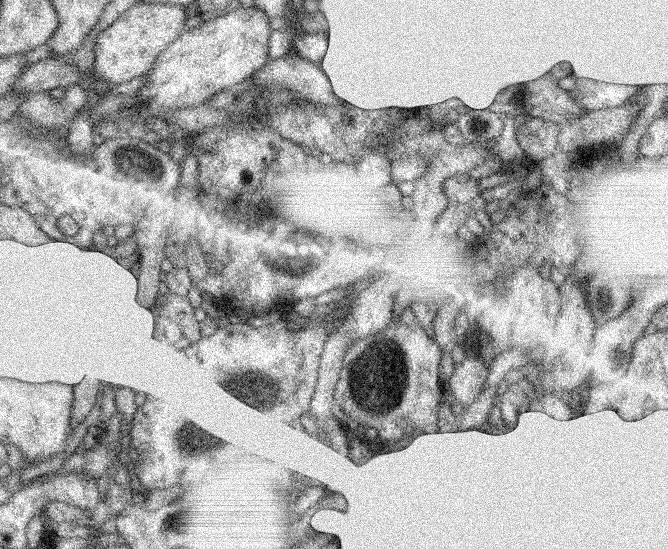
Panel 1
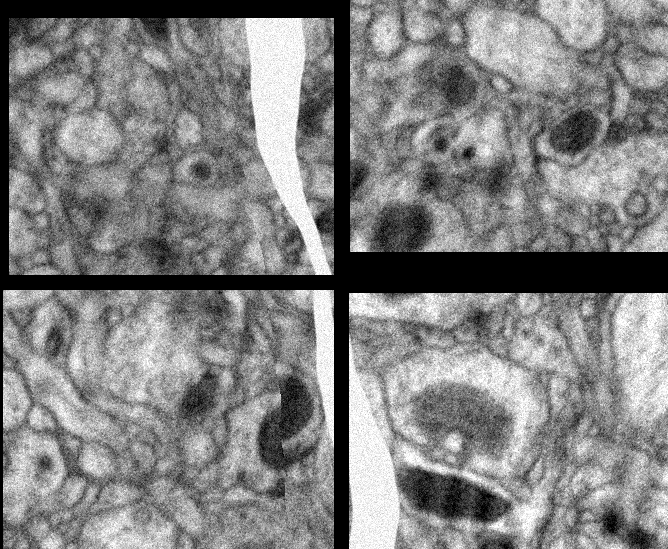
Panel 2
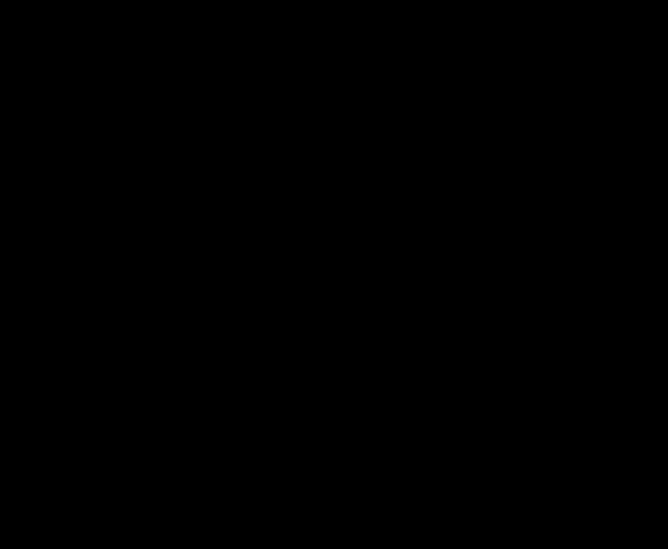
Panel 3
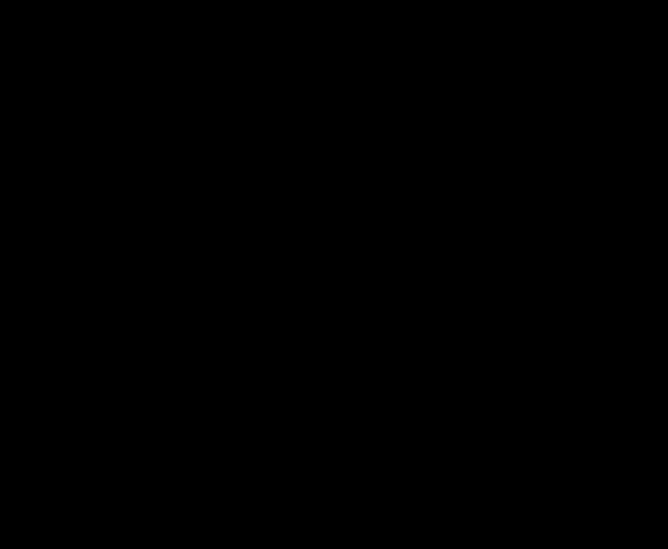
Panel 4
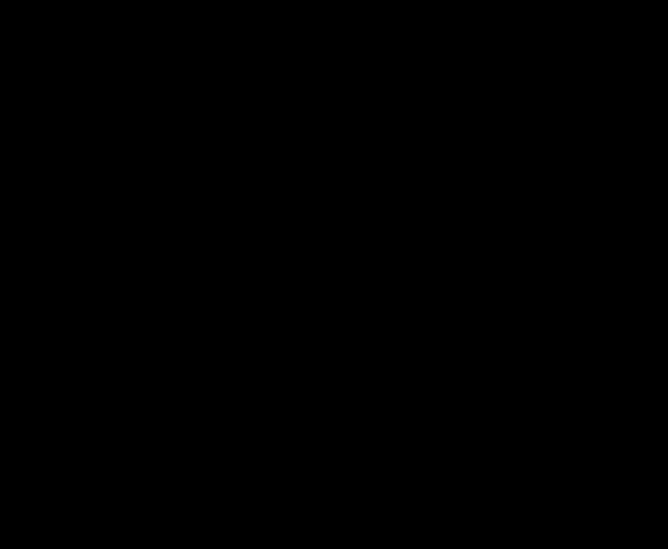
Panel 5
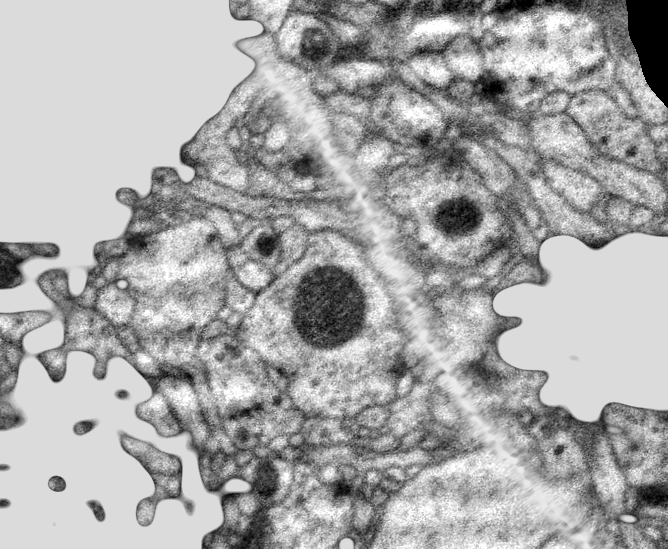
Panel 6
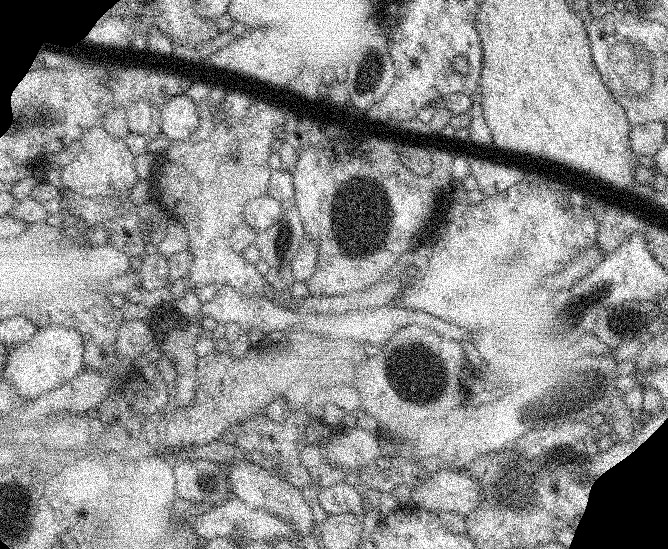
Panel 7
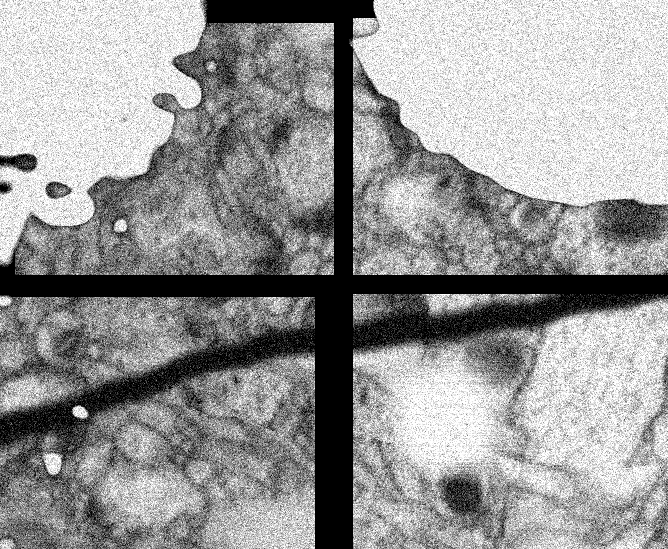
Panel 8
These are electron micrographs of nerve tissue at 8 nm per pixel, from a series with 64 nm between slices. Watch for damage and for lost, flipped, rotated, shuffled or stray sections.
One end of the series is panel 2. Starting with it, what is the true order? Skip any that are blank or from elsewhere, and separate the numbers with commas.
2, 1, 7, 6, 8

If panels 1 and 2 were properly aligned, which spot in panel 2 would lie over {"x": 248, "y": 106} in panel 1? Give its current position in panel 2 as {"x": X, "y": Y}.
{"x": 476, "y": 90}

